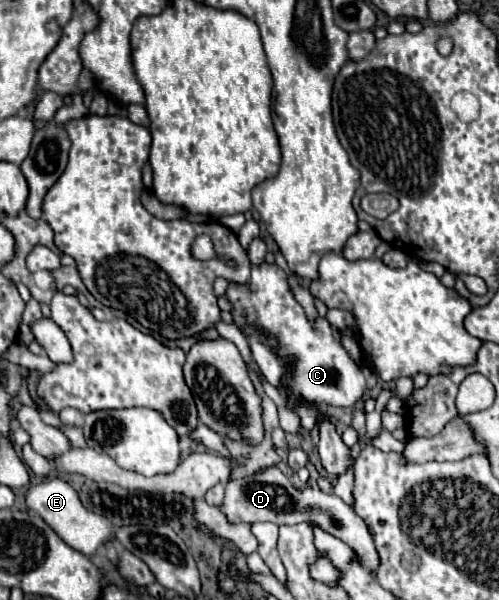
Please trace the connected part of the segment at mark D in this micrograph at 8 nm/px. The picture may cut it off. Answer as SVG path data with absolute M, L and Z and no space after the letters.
M276 466L266 468L254 476L246 476L240 480L230 480L226 484L226 496L222 504L222 512L230 522L274 522L274 524L300 524L308 522L324 532L340 538L348 544L356 554L362 556L366 568L374 572L378 566L378 554L374 552L374 540L370 540L370 532L362 518L336 494L324 494L318 488L296 488L286 474L282 474Z

